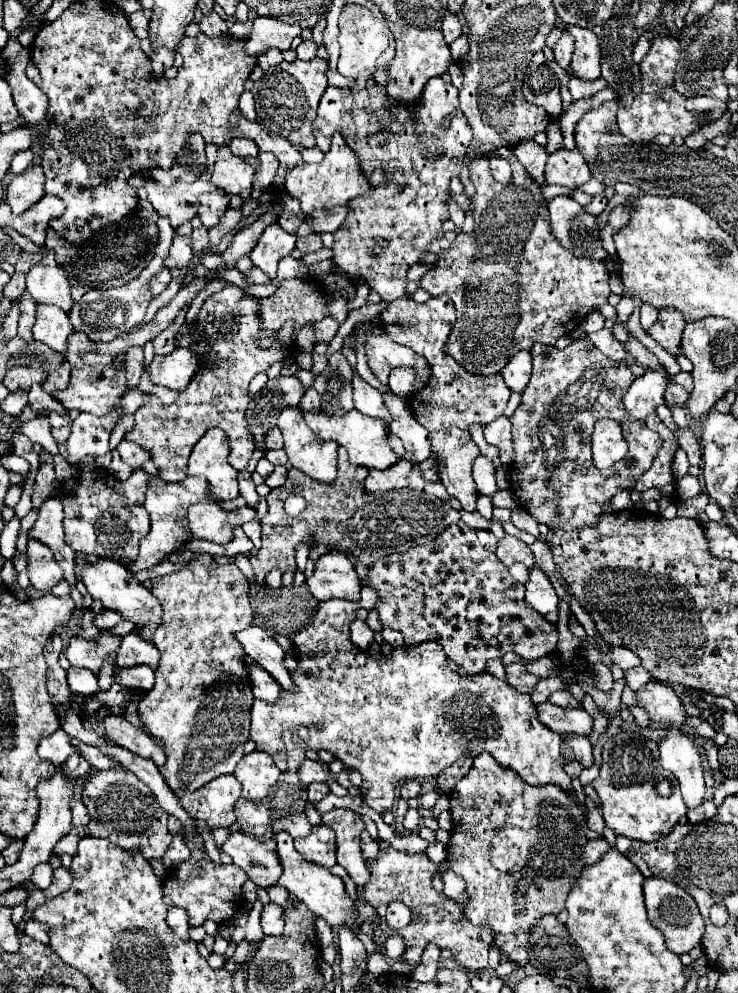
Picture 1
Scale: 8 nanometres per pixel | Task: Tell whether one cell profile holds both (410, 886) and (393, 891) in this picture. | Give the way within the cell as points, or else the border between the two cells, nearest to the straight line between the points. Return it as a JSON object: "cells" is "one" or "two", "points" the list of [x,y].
{"cells":"one","points":[[402,888]]}

